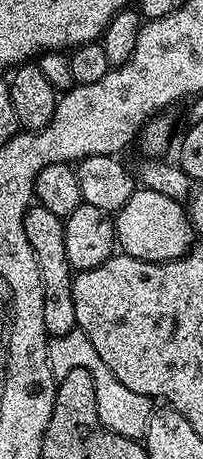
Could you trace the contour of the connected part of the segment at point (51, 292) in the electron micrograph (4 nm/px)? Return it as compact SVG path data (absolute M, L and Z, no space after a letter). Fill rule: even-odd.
M31 205L24 217L24 237L28 237L28 245L32 245L32 253L36 257L36 265L40 269L40 281L44 293L44 329L47 336L63 335L77 328L76 305L72 305L72 285L74 275L68 261L68 249L64 249L63 216L51 213L49 209Z

